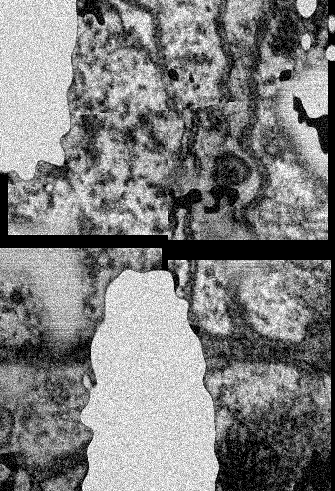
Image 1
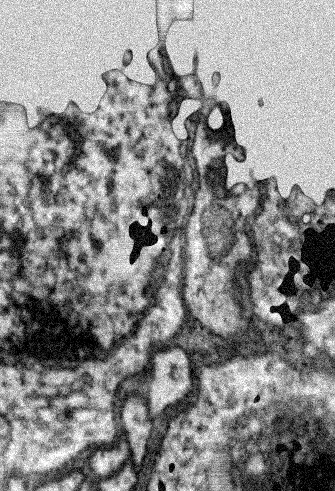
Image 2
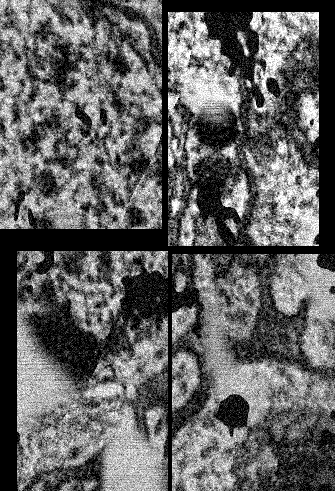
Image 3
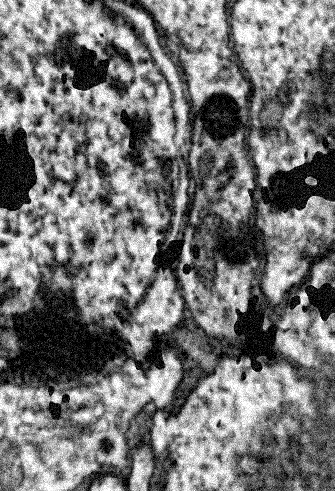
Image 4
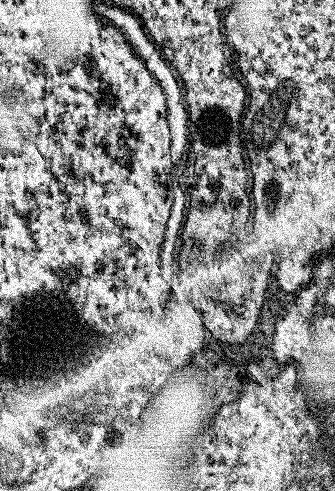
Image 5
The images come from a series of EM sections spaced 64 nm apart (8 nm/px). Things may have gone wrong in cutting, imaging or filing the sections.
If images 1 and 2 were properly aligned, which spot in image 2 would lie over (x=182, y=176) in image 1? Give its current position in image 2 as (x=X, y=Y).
(x=179, y=183)

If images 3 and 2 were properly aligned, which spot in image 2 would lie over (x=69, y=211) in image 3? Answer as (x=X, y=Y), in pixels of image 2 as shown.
(x=81, y=214)

